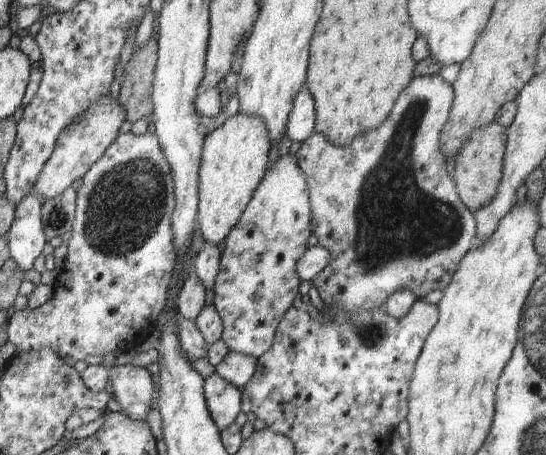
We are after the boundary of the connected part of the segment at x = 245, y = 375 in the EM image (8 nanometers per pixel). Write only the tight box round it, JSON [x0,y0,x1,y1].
[215,351,257,391]

